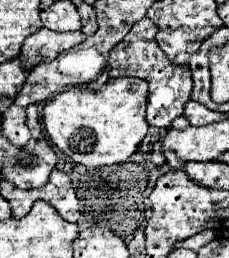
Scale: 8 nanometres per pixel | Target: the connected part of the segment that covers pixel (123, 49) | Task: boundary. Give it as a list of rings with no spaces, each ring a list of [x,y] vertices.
[[[145,17],[133,25],[133,29],[119,41],[109,53],[109,77],[139,77],[149,83],[149,101],[147,101],[147,123],[155,127],[171,127],[171,121],[183,115],[185,103],[191,99],[191,71],[189,65],[175,65],[167,59],[161,47],[155,41],[157,27]]]

